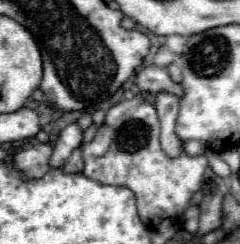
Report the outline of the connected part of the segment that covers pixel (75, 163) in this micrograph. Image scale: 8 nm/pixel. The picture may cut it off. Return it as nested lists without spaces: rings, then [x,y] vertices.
[[[74,150],[72,156],[66,160],[66,164],[62,166],[62,170],[66,174],[78,174],[78,172],[82,172],[82,168],[84,168],[84,162],[82,162],[82,152],[80,150]]]

